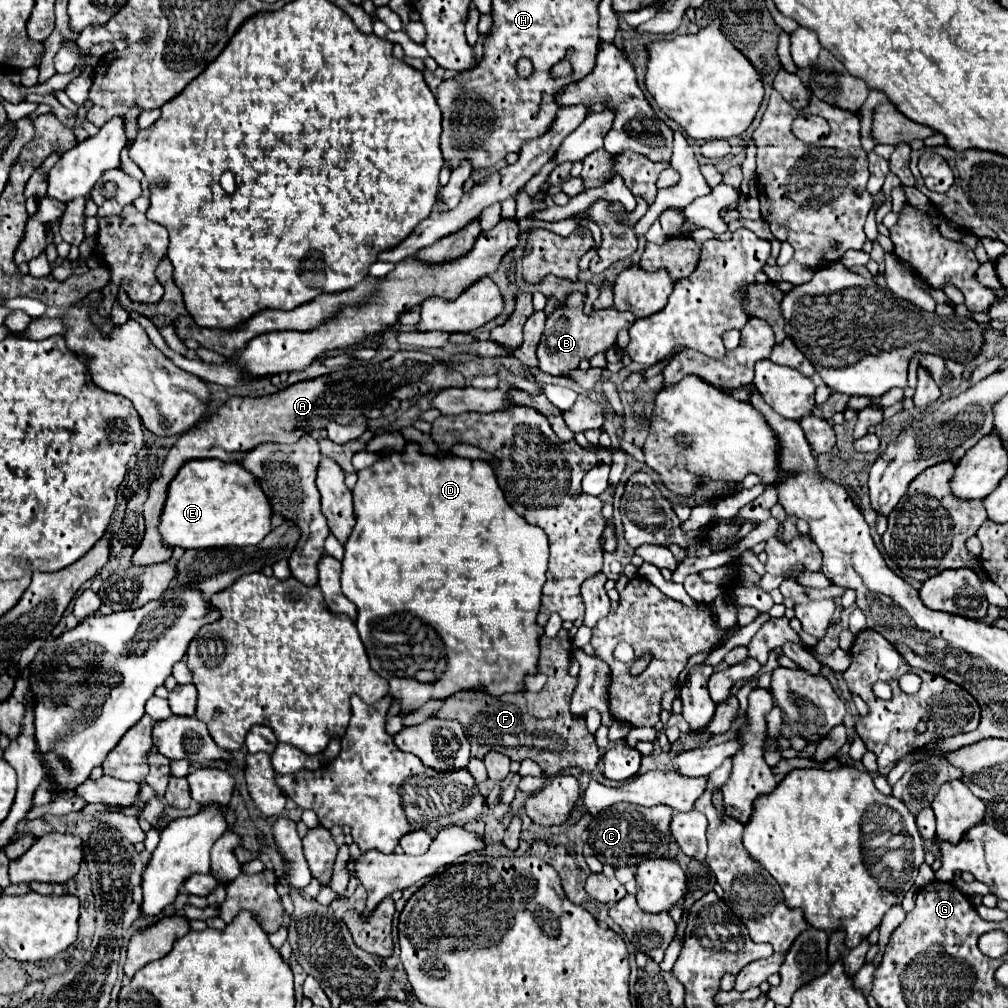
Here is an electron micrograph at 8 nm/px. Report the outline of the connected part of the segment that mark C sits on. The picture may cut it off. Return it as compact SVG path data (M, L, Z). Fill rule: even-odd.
M628 802L614 804L598 814L588 826L588 846L594 850L594 856L602 864L610 864L612 868L640 864L648 858L666 856L670 846L670 820L674 810L670 806L636 806Z

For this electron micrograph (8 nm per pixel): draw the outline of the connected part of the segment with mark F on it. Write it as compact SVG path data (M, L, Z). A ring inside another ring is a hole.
M560 630L554 638L542 638L540 672L548 676L542 692L520 692L504 696L478 696L476 692L458 692L442 704L432 716L458 720L470 742L472 758L484 758L488 752L500 752L514 762L534 760L546 776L554 776L568 766L592 772L602 760L596 748L596 738L588 732L584 720L570 716L570 698L576 688L576 678L568 674L572 660L572 638L568 630Z

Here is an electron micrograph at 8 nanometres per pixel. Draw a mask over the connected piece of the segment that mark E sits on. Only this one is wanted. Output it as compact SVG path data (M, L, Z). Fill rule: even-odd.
M194 460L184 464L170 482L168 500L160 520L160 532L166 544L182 548L222 548L250 546L264 540L272 530L272 510L268 496L258 480L236 462Z

